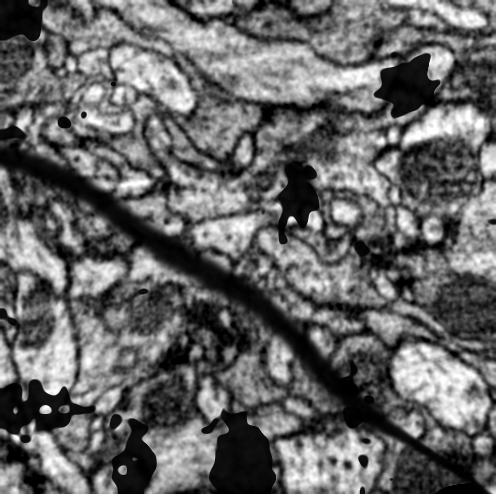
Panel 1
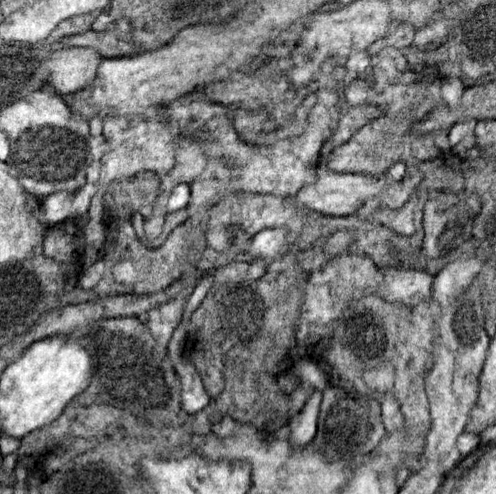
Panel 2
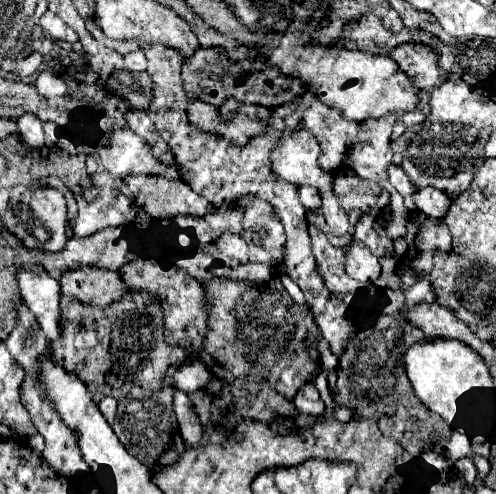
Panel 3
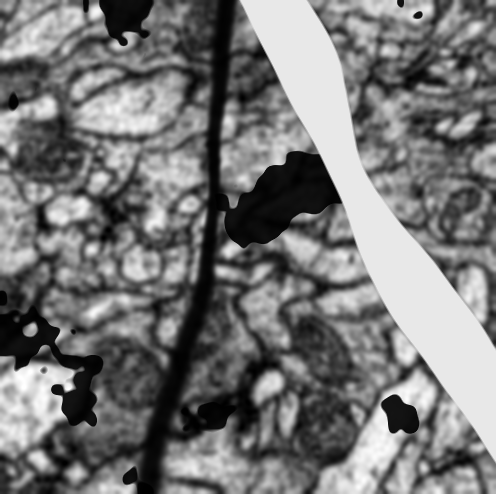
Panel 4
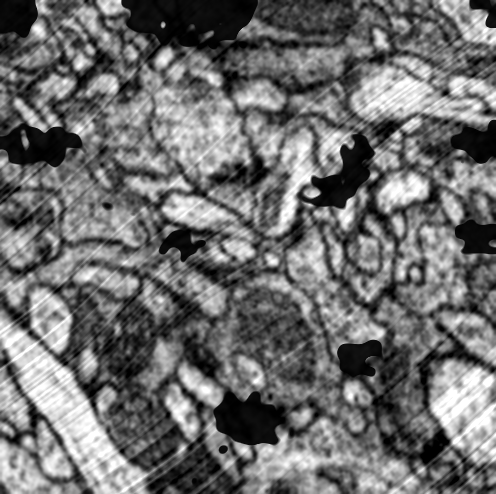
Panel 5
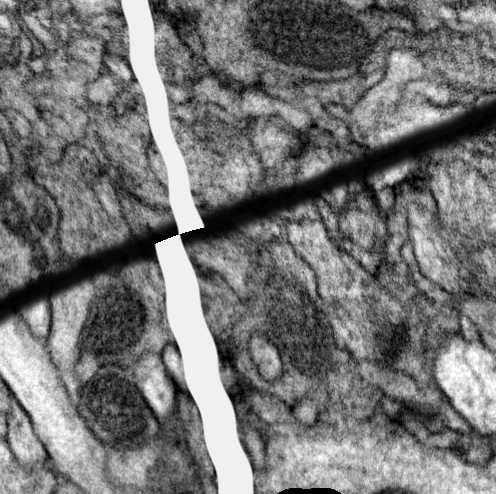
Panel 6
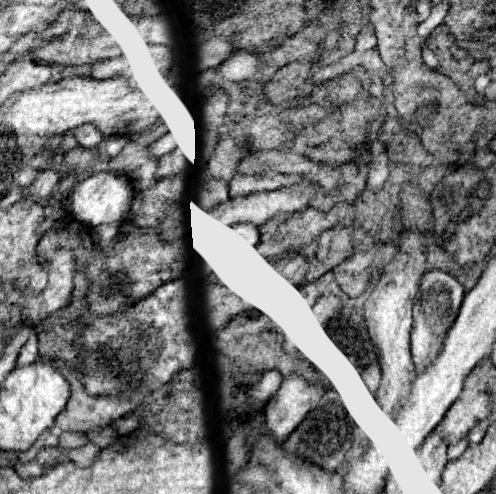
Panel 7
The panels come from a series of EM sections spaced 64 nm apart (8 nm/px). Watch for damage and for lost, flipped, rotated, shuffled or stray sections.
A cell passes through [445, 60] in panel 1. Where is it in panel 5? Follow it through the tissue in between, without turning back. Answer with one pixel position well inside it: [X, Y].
[420, 68]

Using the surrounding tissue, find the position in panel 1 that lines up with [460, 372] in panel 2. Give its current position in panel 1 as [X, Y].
[37, 371]

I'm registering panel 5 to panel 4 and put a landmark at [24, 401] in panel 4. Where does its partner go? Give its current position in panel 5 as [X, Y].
[468, 401]

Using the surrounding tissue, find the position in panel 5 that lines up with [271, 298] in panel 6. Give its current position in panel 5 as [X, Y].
[255, 318]

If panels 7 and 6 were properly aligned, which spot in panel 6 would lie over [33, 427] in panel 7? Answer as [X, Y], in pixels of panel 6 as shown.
[472, 410]

